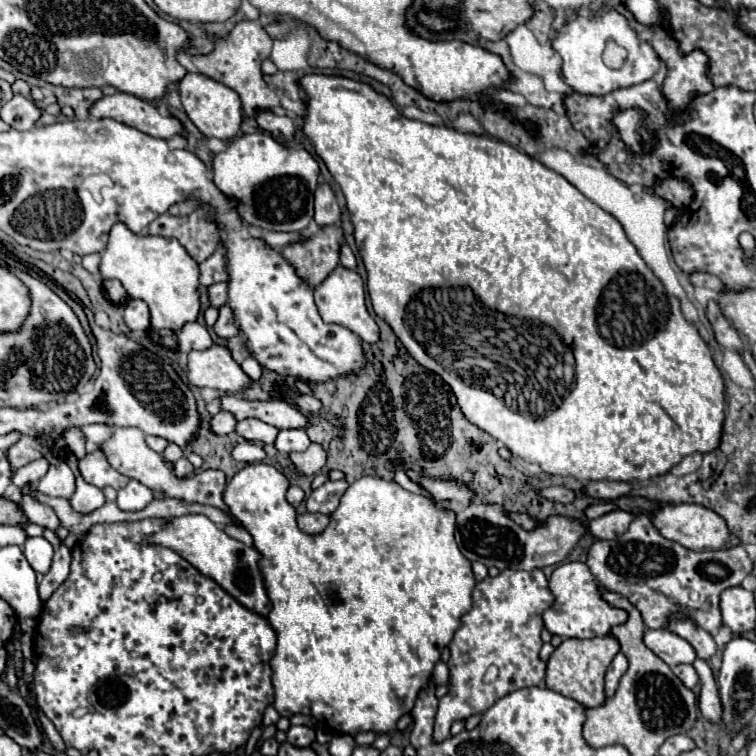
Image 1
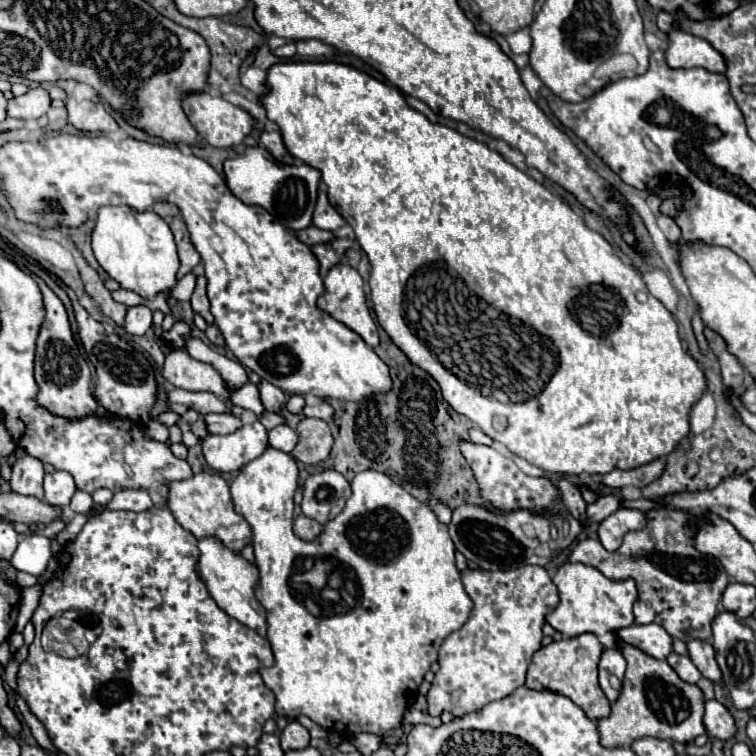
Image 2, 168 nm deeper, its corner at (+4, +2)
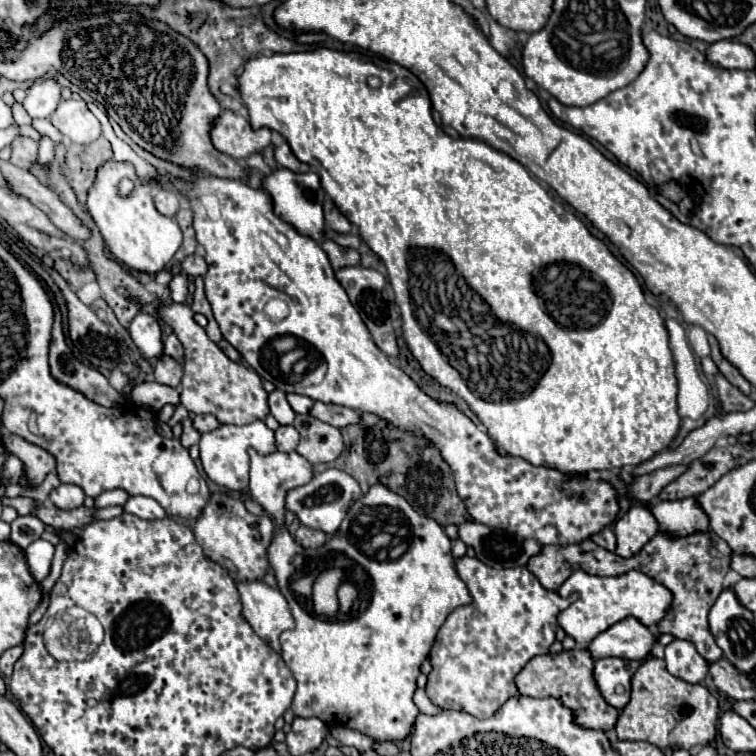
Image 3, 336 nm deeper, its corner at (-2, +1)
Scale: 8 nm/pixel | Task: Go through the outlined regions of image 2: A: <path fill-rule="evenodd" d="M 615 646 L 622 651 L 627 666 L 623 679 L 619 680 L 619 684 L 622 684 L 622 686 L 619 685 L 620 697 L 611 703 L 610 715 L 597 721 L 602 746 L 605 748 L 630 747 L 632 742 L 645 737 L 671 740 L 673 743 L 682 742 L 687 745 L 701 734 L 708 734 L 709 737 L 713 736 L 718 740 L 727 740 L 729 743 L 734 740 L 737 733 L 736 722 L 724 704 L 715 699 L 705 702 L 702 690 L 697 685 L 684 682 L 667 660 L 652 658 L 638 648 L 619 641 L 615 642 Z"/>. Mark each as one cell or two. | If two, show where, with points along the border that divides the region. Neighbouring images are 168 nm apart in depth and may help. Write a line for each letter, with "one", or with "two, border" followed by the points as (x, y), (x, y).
A: two, border (705, 702), (702, 723), (707, 733)

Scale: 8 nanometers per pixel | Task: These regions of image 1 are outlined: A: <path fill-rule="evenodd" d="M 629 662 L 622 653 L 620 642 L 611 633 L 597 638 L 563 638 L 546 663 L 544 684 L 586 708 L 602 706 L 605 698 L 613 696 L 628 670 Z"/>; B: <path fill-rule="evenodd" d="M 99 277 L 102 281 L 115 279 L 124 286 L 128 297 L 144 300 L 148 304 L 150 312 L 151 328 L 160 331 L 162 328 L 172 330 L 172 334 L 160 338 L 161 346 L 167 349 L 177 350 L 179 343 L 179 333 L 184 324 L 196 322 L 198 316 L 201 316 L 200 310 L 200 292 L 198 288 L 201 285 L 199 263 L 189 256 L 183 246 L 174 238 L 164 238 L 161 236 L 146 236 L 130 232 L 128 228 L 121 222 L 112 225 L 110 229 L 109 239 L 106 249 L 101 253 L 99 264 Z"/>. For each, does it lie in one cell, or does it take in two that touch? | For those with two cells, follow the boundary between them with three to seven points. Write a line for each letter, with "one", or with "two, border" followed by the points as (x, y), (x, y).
A: two, border (620, 650), (605, 669), (604, 693), (607, 696)
B: one

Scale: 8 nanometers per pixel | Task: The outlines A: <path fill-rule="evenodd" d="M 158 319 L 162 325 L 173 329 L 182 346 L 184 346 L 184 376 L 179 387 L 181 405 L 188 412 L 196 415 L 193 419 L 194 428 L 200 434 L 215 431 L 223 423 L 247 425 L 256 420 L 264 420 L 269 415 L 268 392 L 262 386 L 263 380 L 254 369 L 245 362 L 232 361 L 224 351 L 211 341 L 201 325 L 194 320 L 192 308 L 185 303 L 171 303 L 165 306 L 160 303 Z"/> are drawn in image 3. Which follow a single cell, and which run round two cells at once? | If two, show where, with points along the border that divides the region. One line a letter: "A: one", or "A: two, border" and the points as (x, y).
A: two, border (196, 415), (210, 413), (221, 423)

